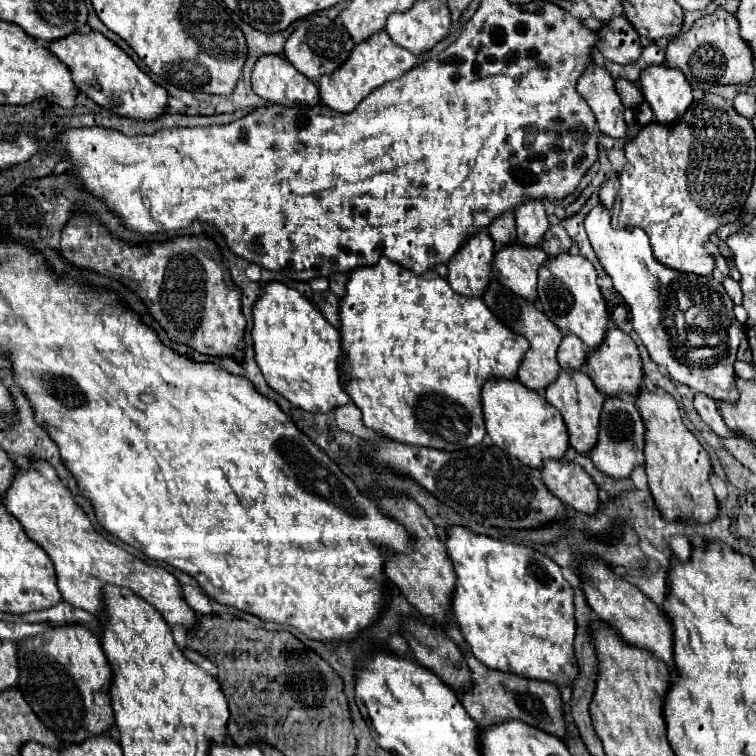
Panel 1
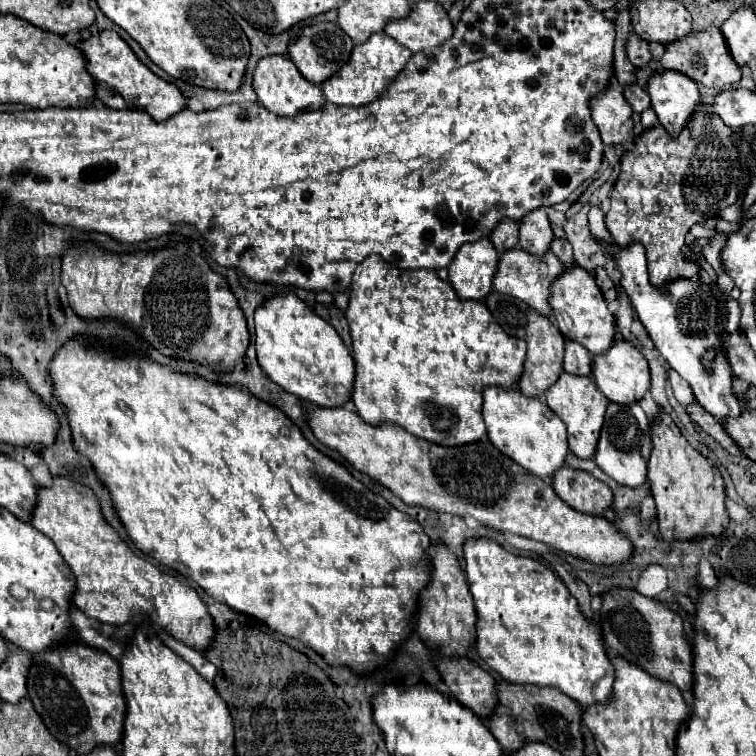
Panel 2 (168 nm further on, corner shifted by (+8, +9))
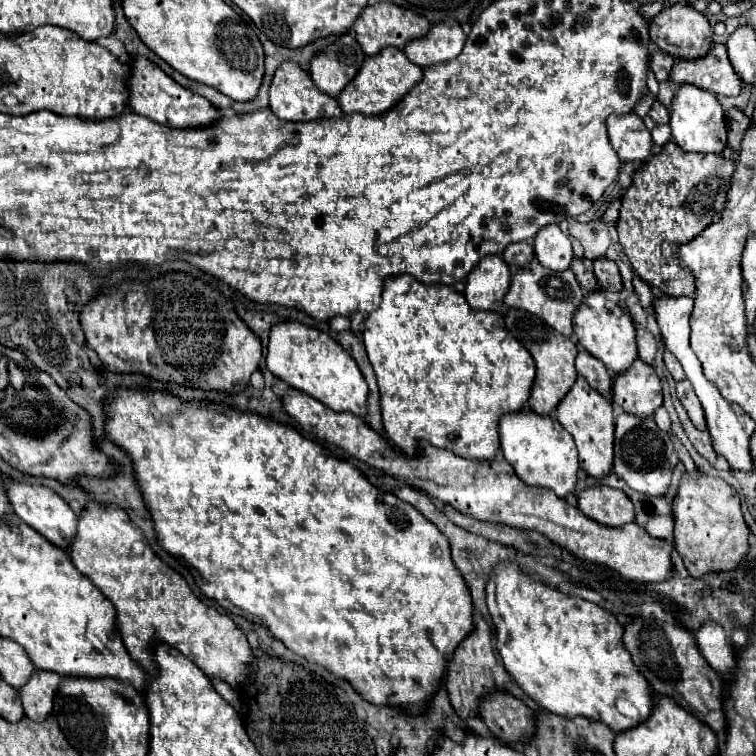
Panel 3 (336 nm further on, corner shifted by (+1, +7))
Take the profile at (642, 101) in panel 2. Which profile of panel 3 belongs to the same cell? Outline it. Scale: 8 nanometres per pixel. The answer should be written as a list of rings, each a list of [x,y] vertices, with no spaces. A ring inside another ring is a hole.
[[[654,101],[654,105],[652,105],[652,109],[650,109],[650,113],[648,113],[656,123],[668,123],[668,109],[660,103],[660,101]]]

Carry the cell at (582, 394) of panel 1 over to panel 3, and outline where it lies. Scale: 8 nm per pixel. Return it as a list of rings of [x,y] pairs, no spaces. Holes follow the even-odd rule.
[[[578,377],[572,389],[556,407],[556,419],[564,425],[564,429],[574,437],[578,453],[580,453],[580,467],[592,475],[600,477],[612,469],[614,459],[614,405],[610,399],[600,395],[596,389],[588,385],[584,377]]]

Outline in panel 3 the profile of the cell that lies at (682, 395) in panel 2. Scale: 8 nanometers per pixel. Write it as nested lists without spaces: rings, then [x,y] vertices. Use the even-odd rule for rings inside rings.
[[[668,351],[664,353],[664,363],[666,363],[666,369],[670,371],[670,375],[674,377],[674,381],[684,381],[686,379],[682,365],[678,363],[678,359],[672,353],[668,353]]]

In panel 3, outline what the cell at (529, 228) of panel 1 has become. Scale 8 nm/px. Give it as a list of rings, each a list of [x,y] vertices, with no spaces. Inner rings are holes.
[[[546,225],[534,237],[534,255],[546,269],[568,269],[572,261],[570,237],[564,235],[558,225]]]

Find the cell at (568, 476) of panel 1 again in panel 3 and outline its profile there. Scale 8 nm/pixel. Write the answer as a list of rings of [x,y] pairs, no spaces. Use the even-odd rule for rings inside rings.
[[[606,485],[586,487],[584,491],[580,491],[578,509],[586,517],[608,527],[620,527],[634,521],[632,501],[628,501],[626,493]]]

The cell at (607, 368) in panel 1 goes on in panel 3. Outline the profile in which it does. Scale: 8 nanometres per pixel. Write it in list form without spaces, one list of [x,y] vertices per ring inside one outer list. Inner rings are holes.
[[[636,359],[624,373],[614,375],[612,401],[636,417],[650,417],[662,405],[660,377],[654,367]]]

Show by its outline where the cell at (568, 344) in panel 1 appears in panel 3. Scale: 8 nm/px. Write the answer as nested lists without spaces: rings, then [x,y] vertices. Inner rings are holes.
[[[580,351],[576,357],[576,371],[592,385],[592,389],[604,393],[604,397],[610,397],[612,377],[602,361],[592,357],[588,351]]]

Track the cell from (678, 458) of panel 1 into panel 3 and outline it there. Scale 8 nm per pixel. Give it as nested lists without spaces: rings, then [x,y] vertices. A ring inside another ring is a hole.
[[[698,471],[696,477],[682,473],[678,493],[672,501],[674,513],[674,545],[684,559],[692,577],[702,577],[708,571],[734,569],[748,551],[748,525],[740,511],[740,495],[718,477],[708,477]]]

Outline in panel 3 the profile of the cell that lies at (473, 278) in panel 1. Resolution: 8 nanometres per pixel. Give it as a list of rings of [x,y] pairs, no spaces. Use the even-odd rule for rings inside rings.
[[[486,255],[478,261],[478,265],[466,277],[464,297],[466,297],[468,305],[476,311],[500,311],[502,299],[504,299],[504,293],[508,291],[508,287],[510,287],[510,269],[504,263],[504,259],[500,255]]]

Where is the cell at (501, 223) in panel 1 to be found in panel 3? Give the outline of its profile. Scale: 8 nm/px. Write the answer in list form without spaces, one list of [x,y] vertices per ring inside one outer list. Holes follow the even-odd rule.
[[[518,241],[518,243],[510,243],[510,245],[504,249],[502,257],[504,257],[504,261],[510,265],[510,269],[516,271],[516,269],[524,267],[528,261],[532,261],[534,249],[532,249],[532,245],[530,245],[528,241]]]

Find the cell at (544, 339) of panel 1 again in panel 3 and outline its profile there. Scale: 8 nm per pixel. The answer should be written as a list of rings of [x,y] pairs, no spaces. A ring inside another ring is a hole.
[[[508,309],[504,315],[504,321],[506,321],[508,331],[530,351],[530,355],[536,361],[536,379],[534,379],[530,399],[528,399],[530,409],[540,415],[552,413],[558,401],[568,393],[568,389],[576,381],[576,369],[574,369],[574,359],[578,353],[576,343],[570,337],[556,333],[550,325],[540,321],[540,317],[526,313],[522,309]]]

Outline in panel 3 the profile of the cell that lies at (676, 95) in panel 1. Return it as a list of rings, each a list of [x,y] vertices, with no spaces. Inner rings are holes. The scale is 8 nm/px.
[[[680,85],[674,93],[672,105],[670,105],[670,127],[672,127],[672,139],[684,149],[684,151],[698,151],[698,153],[722,153],[726,143],[726,115],[720,107],[718,99],[694,85]]]

